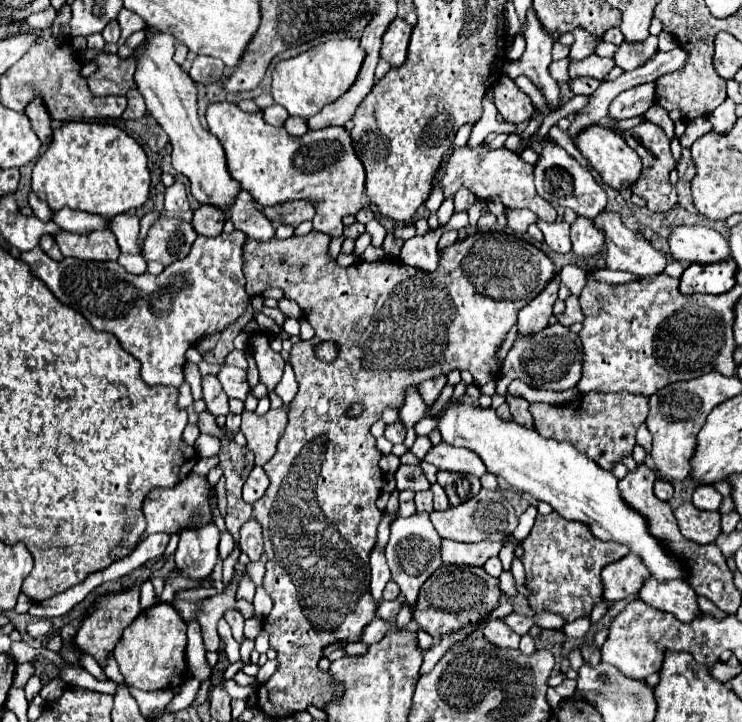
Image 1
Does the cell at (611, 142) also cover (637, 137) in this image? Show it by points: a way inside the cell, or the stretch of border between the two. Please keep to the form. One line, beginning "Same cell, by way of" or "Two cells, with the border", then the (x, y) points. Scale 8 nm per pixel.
Two cells, with the border (622, 134), (625, 143), (628, 143), (639, 154), (642, 161), (641, 174), (630, 187)

